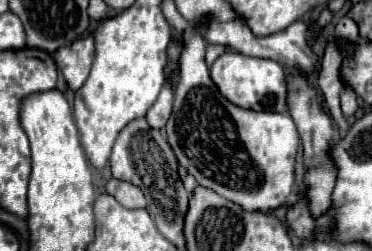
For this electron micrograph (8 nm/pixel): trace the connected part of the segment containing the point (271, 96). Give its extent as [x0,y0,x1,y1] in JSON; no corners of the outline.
[210,51,288,113]

